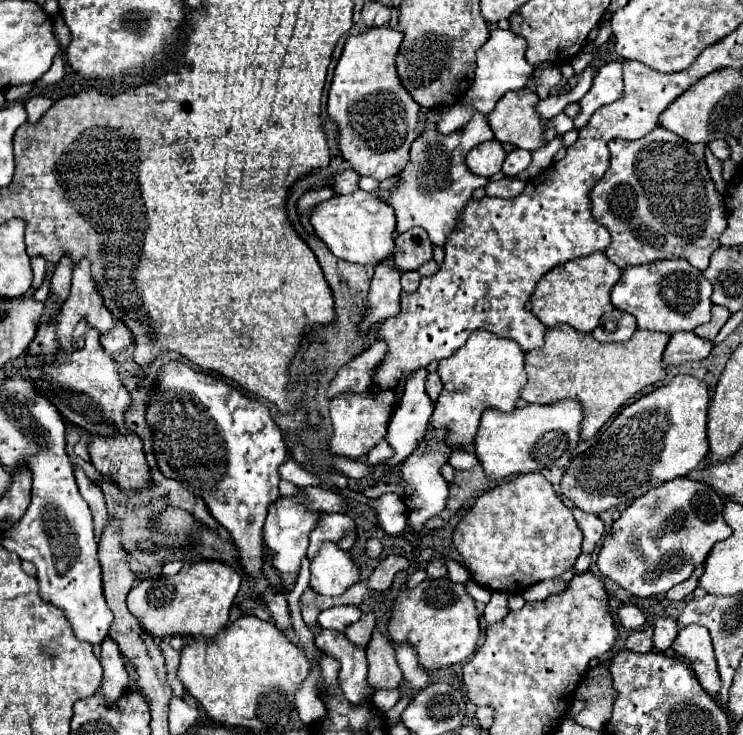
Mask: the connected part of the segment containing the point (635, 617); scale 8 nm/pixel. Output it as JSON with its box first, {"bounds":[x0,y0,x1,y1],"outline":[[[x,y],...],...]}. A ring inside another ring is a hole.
{"bounds":[618,604,646,630],"outline":[[[632,604],[620,606],[618,608],[618,618],[620,618],[622,626],[630,628],[630,630],[636,630],[636,628],[640,628],[646,622],[646,614],[640,608],[632,606]]]}

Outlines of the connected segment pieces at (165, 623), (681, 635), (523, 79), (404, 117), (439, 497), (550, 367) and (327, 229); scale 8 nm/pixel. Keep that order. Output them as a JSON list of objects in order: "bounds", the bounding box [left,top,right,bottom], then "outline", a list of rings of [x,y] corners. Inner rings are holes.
[{"bounds":[128,562,240,638],"outline":[[[196,562],[186,564],[174,576],[158,576],[152,580],[142,580],[128,594],[128,608],[136,616],[140,628],[152,636],[168,638],[168,636],[216,636],[226,624],[230,616],[232,602],[240,588],[240,576],[234,568],[224,562]]]},{"bounds":[672,626,720,696],"outline":[[[700,626],[682,628],[672,642],[672,650],[692,662],[692,668],[704,690],[710,696],[716,696],[720,690],[720,676],[716,672],[716,660],[708,630]]]},{"bounds":[436,28,534,136],"outline":[[[502,28],[492,30],[490,40],[478,50],[478,66],[476,66],[476,78],[474,78],[472,86],[466,90],[462,100],[458,100],[452,106],[442,106],[440,108],[440,118],[436,122],[436,130],[444,136],[452,134],[452,132],[464,128],[472,120],[474,112],[480,112],[480,114],[488,116],[494,110],[496,102],[506,92],[522,90],[526,86],[528,78],[534,72],[532,64],[526,62],[524,52],[526,52],[526,40],[522,36],[516,36],[512,30],[502,30]]]},{"bounds":[328,26,420,182],"outline":[[[388,26],[370,28],[364,34],[350,36],[346,40],[344,52],[336,64],[334,80],[330,86],[328,96],[328,116],[340,126],[340,152],[342,158],[362,176],[372,176],[378,182],[396,176],[404,170],[408,162],[410,144],[416,140],[416,126],[420,122],[420,104],[412,100],[408,90],[404,90],[398,74],[396,74],[396,54],[402,44],[404,34],[398,30],[392,30]]]},{"bounds":[400,428,454,532],"outline":[[[428,428],[424,440],[416,446],[416,452],[412,452],[412,456],[406,458],[404,464],[400,466],[402,476],[406,480],[406,490],[404,490],[402,500],[408,508],[408,522],[416,532],[420,532],[420,528],[424,526],[428,518],[438,516],[444,510],[446,500],[448,500],[448,482],[442,478],[440,466],[448,462],[450,452],[454,448],[448,448],[448,444],[442,442],[442,436],[444,432],[434,432],[432,428]]]},{"bounds":[520,326,670,440],"outline":[[[572,326],[548,328],[544,348],[526,354],[528,382],[520,396],[534,404],[550,404],[564,398],[580,400],[584,406],[580,436],[582,440],[588,440],[630,400],[630,396],[636,396],[646,386],[652,386],[666,376],[662,354],[668,340],[670,334],[636,330],[628,342],[604,344],[596,342],[592,334],[580,334]]]},{"bounds":[310,190,396,266],"outline":[[[356,190],[354,194],[336,196],[332,200],[326,200],[314,208],[310,222],[316,230],[316,236],[324,240],[330,252],[340,260],[366,266],[366,264],[384,262],[396,252],[394,210],[376,192]]]}]

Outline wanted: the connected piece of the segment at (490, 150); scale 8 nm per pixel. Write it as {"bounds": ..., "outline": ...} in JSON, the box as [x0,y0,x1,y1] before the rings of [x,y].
{"bounds":[466,140,506,178],"outline":[[[488,140],[470,150],[470,154],[466,156],[466,164],[474,174],[488,178],[488,176],[500,172],[504,158],[506,158],[506,152],[504,152],[502,144],[498,140]]]}

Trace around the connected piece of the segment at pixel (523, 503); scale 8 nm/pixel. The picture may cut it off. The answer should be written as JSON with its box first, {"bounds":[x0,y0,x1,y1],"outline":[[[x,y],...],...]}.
{"bounds":[452,472,582,594],"outline":[[[540,472],[522,474],[484,492],[458,522],[452,540],[456,550],[464,558],[464,566],[472,574],[474,582],[486,586],[488,590],[498,590],[506,594],[522,594],[528,586],[536,582],[550,580],[564,574],[566,570],[572,570],[576,558],[582,552],[582,532],[572,516],[572,510],[562,504],[552,484]]]}

